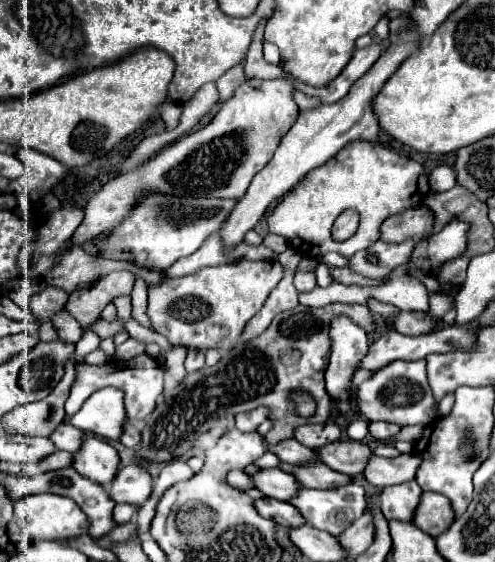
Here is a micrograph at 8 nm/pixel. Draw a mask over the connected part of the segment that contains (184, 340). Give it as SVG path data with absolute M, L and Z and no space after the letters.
M239 260L217 268L201 268L187 278L163 278L159 286L149 288L147 314L153 328L175 346L231 350L243 326L261 310L279 278L283 278L283 268L275 260Z

